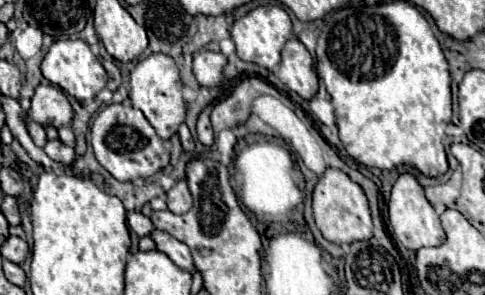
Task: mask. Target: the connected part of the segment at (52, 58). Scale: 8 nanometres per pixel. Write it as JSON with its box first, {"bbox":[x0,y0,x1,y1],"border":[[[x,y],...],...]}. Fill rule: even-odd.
{"bbox":[42,39,106,101],"border":[[[60,39],[60,41],[54,41],[52,47],[48,49],[44,61],[42,61],[42,75],[58,85],[62,91],[66,91],[68,95],[76,97],[78,101],[84,101],[84,99],[94,99],[96,93],[100,89],[106,87],[106,71],[100,63],[100,59],[90,51],[88,43],[84,41],[72,41],[72,39]]]}

